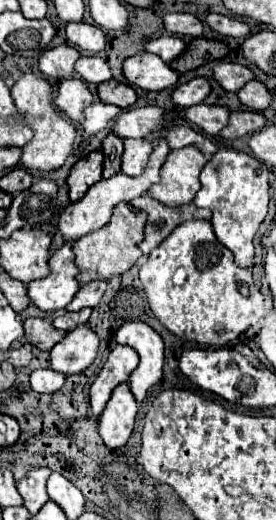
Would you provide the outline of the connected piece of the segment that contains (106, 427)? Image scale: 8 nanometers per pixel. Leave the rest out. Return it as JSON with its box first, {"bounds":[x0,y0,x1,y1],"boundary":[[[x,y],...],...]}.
{"bounds":[98,382,138,448],"boundary":[[[122,382],[120,386],[114,388],[98,424],[100,438],[108,448],[120,448],[128,442],[134,428],[136,412],[138,412],[138,404],[128,384]]]}

